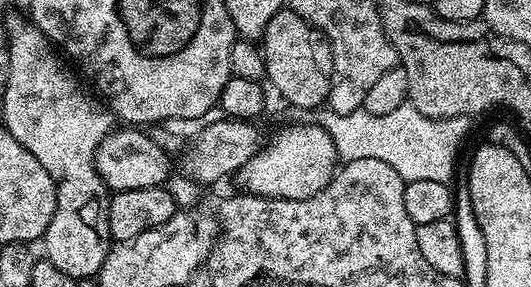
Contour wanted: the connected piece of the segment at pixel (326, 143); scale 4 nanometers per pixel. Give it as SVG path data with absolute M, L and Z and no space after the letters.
M288 126L280 130L272 139L270 137L263 143L260 150L249 162L234 174L234 180L245 194L257 194L263 198L285 198L286 200L302 200L314 196L314 192L322 192L326 184L330 184L332 175L338 169L338 159L334 141L318 126Z

